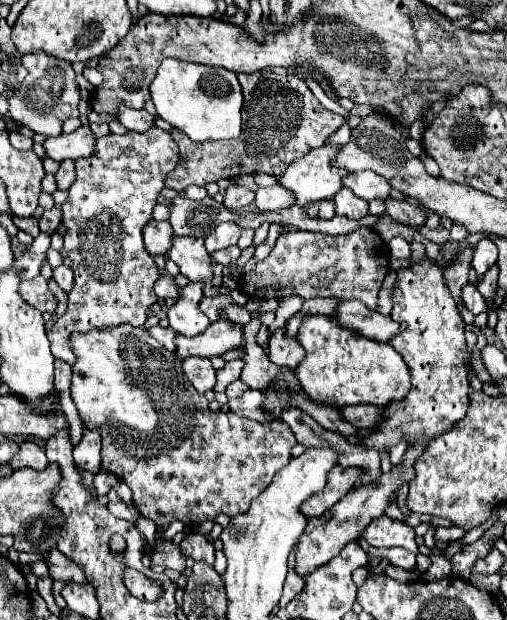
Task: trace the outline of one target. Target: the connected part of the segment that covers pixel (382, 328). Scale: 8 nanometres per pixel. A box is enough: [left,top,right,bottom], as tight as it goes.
[333,300,403,342]

